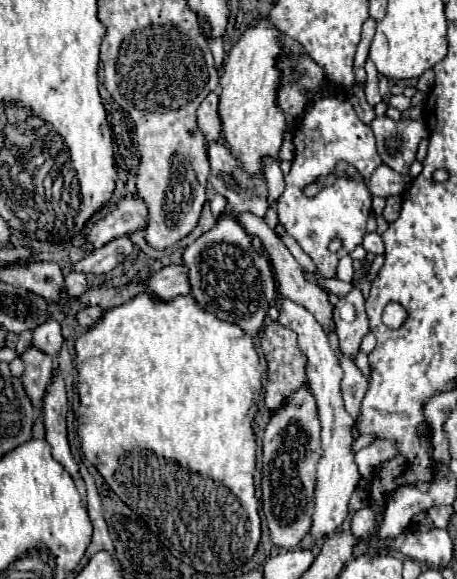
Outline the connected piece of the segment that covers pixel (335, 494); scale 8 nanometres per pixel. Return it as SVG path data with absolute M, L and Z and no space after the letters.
M284 299L282 311L278 317L278 323L284 327L290 327L298 335L298 347L306 357L306 377L310 383L310 389L318 401L318 413L320 413L320 423L322 423L322 449L324 455L318 463L318 487L316 487L316 507L312 515L312 529L310 533L314 537L322 535L332 535L338 531L338 527L344 523L348 517L348 501L360 481L358 465L354 461L354 451L352 451L352 429L354 429L354 419L348 415L344 409L342 393L340 393L340 377L344 375L340 369L340 361L336 353L330 347L328 335L324 333L322 325L308 313L302 305L296 305L294 301Z

